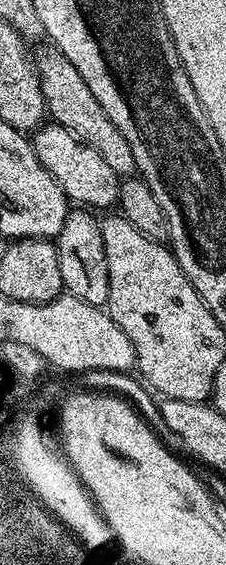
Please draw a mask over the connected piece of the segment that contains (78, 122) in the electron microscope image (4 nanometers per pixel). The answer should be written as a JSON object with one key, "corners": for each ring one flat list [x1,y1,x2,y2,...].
{"corners":[[48,48,37,54,37,69,39,82,43,86,43,103,50,121,54,125,65,128,78,142,89,144,109,168,120,176,131,176,136,173,135,161,133,160,133,148,129,148,129,140,117,132,117,124,105,116,105,108,97,104,97,96,89,92,89,84,81,77,81,72,69,64,69,60,59,50]]}

